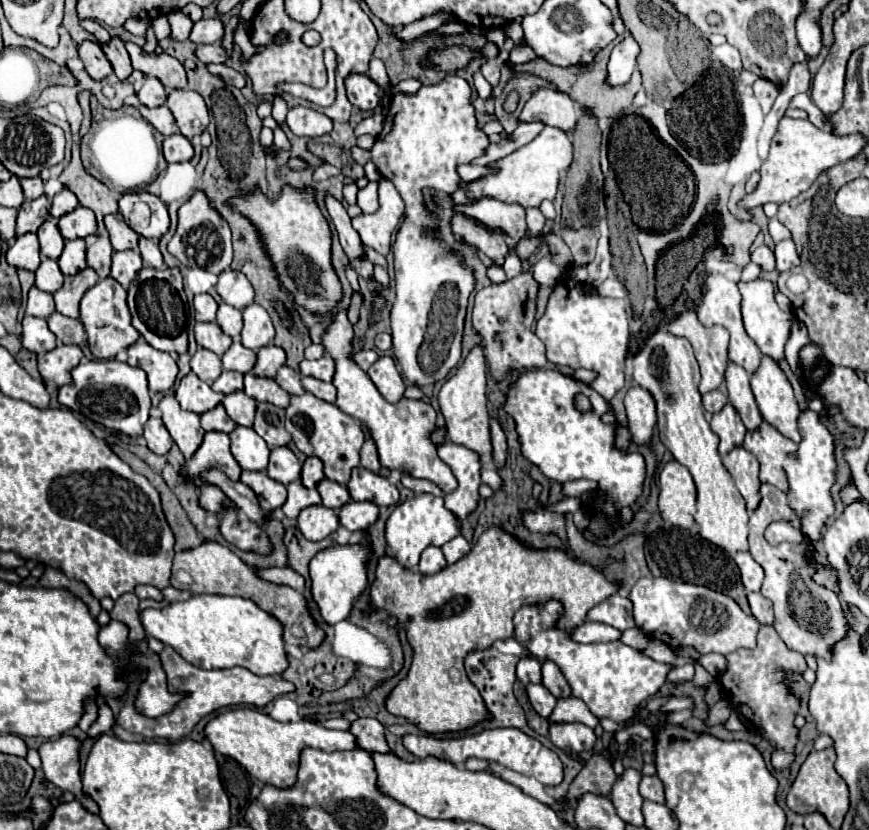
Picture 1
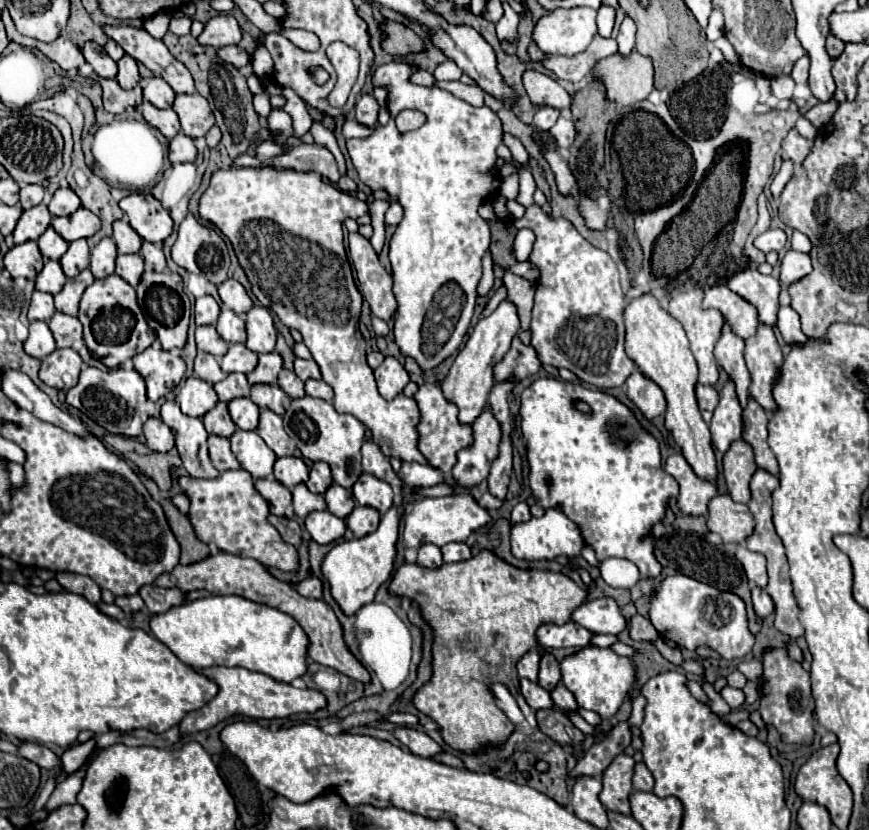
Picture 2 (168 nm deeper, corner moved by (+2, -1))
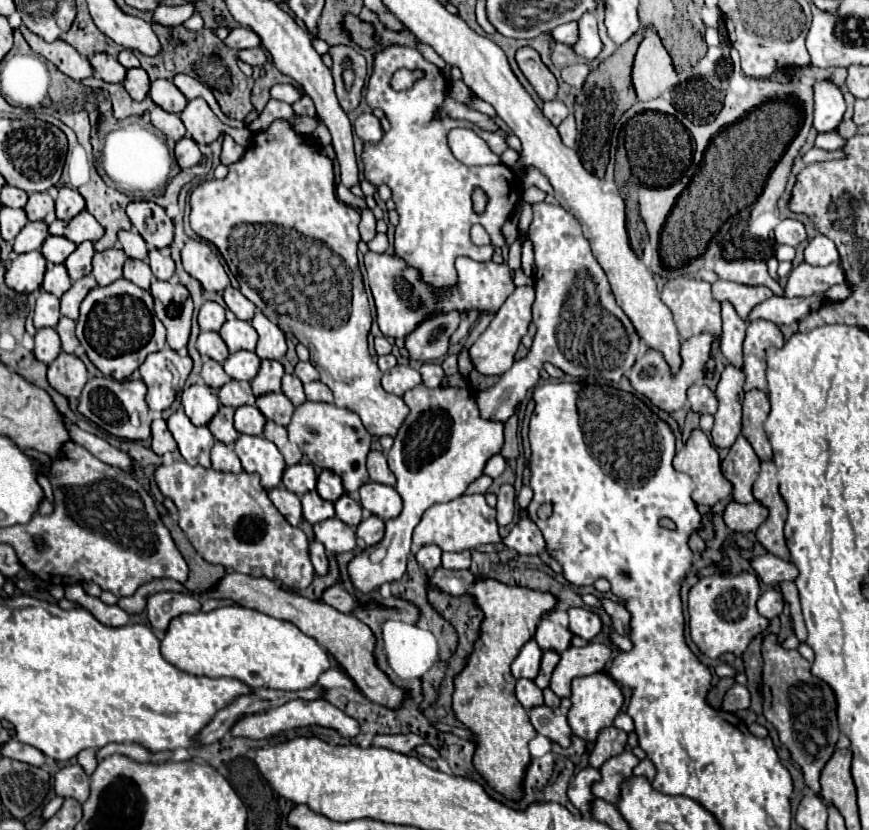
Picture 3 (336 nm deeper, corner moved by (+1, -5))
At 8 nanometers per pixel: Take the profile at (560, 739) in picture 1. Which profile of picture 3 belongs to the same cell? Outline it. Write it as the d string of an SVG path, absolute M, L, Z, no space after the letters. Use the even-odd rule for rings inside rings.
M540 705L540 707L530 709L528 717L530 717L530 723L536 729L536 733L548 737L550 741L558 743L560 747L570 747L574 733L560 707L552 709L552 707Z

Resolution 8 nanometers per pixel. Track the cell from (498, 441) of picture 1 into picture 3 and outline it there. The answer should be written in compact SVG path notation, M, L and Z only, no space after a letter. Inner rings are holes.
M502 485L498 491L498 525L508 525L514 519L514 509L516 509L516 493L512 485Z

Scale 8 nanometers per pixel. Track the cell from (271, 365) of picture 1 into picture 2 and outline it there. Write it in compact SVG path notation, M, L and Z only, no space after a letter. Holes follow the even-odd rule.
M265 353L259 355L259 365L247 375L249 383L267 383L267 385L277 385L277 375L283 367L283 359L279 353Z

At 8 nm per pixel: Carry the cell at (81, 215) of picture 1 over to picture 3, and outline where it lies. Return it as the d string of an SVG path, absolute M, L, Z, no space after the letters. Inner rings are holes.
M82 211L82 213L78 213L78 217L74 217L70 221L56 219L50 225L50 233L66 237L72 243L80 245L82 241L98 241L104 235L104 229L88 211Z

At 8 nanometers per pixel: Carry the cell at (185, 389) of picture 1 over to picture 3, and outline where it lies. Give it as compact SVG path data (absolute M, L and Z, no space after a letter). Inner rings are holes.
M190 385L182 393L182 407L194 425L206 425L220 409L218 395L208 385Z

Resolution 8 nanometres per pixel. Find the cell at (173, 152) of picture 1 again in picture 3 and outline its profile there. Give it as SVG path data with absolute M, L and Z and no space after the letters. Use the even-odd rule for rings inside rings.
M190 135L182 137L182 139L176 143L174 153L176 153L176 161L178 161L178 165L180 165L182 169L184 169L184 167L194 167L194 165L198 165L198 161L202 159L200 149L198 149L196 141L194 141Z

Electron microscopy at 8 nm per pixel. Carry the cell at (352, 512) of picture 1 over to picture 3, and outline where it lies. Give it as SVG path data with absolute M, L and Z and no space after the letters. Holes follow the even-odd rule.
M368 515L366 519L360 521L360 525L356 527L356 535L360 539L366 541L366 545L376 545L382 537L384 537L384 521L380 517Z

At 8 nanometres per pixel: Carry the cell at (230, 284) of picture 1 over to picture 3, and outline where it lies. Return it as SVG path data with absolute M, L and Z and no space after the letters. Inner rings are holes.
M226 287L224 289L224 301L228 305L228 309L242 321L250 321L254 317L254 303L248 301L238 289L234 287Z

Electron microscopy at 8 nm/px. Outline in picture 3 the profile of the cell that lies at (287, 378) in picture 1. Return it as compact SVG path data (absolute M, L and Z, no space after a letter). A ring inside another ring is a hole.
M284 375L282 377L282 393L294 403L300 405L306 401L304 389L302 389L302 381L296 375Z

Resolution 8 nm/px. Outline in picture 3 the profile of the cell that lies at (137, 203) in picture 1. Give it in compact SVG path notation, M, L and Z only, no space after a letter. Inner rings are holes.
M132 201L126 207L126 215L150 247L162 249L172 243L174 223L154 201Z

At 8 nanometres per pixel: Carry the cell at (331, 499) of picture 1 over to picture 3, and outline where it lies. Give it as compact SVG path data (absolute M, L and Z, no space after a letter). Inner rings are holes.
M344 493L338 501L334 501L334 509L336 517L350 527L356 527L362 521L362 507L348 493Z

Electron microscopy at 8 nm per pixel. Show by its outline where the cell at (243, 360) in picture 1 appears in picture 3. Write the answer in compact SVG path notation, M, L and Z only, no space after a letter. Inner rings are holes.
M238 351L232 353L226 361L224 361L224 371L232 377L232 379L244 379L250 381L258 369L260 369L260 359L256 353L252 351Z

